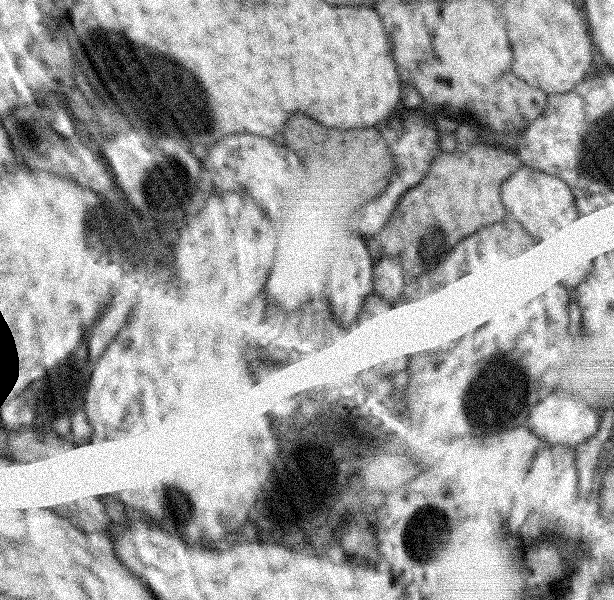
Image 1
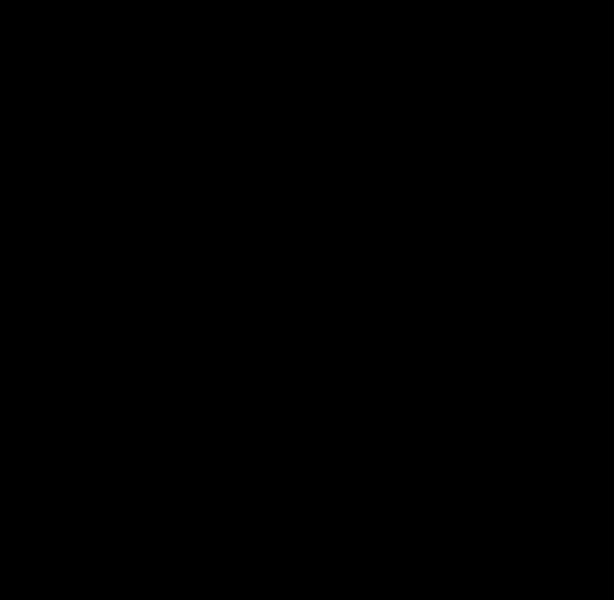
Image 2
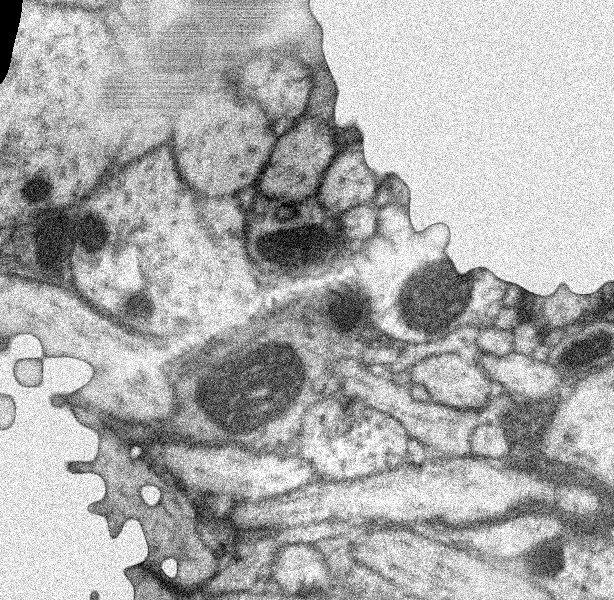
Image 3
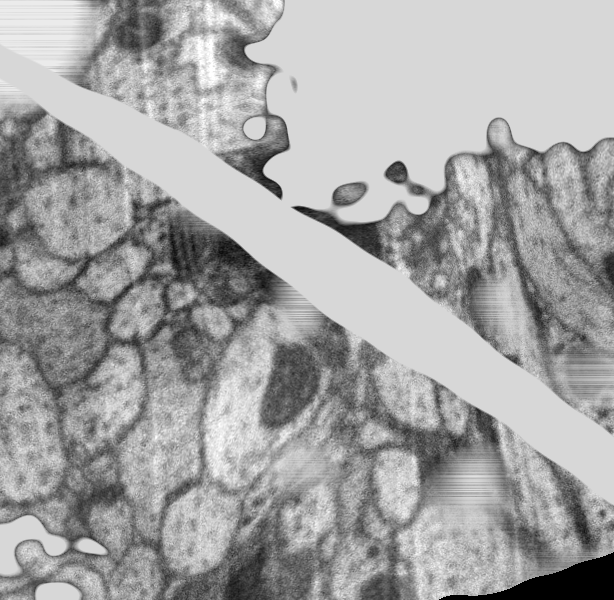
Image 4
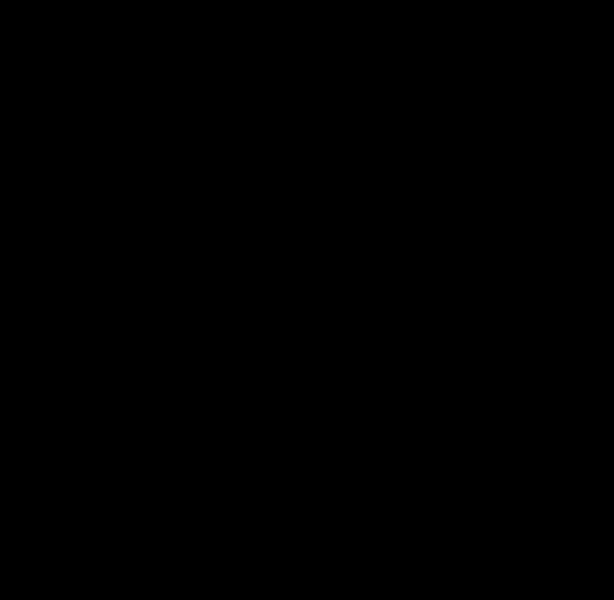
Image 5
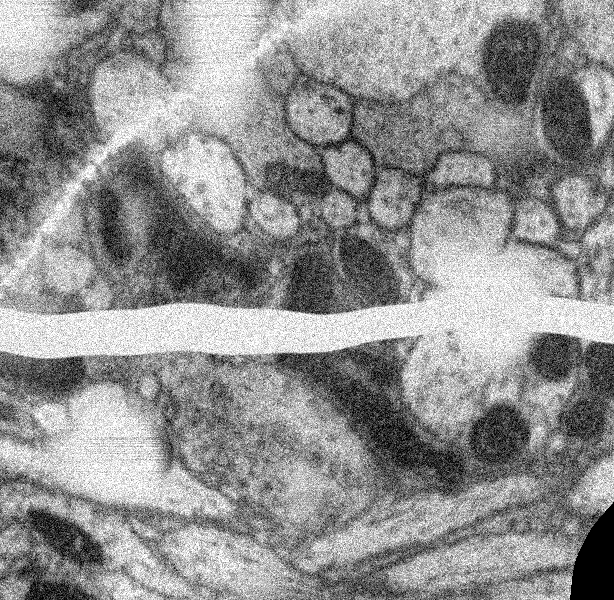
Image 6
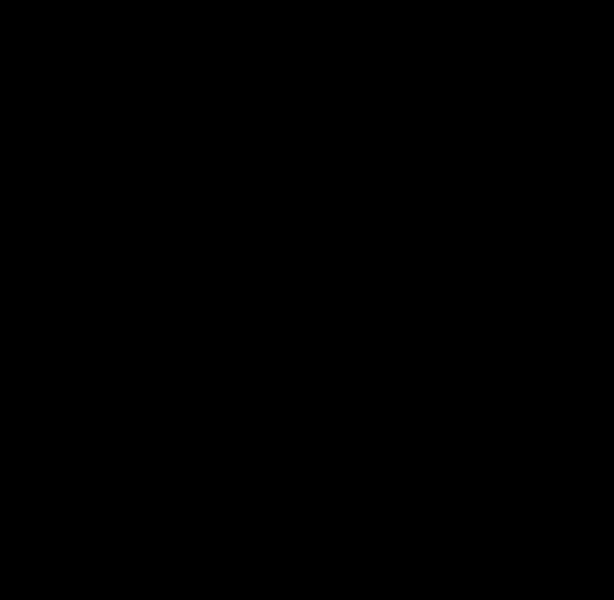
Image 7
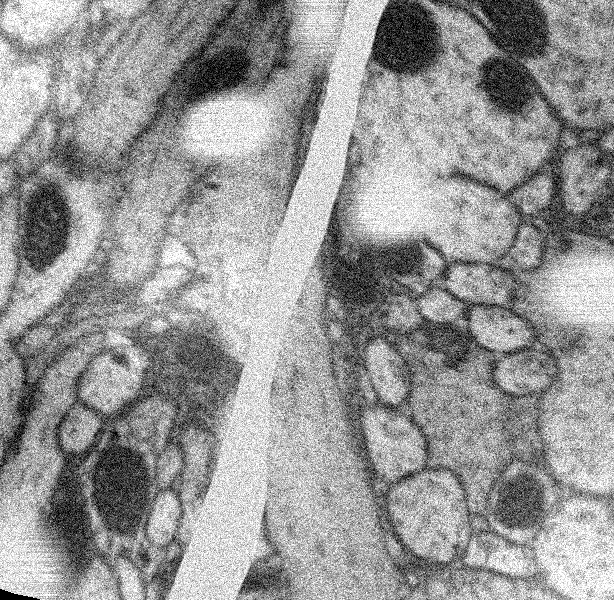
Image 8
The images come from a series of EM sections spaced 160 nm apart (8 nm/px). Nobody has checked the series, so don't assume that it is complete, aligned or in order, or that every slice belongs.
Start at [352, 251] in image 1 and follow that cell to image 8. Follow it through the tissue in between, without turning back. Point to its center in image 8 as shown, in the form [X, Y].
[500, 331]

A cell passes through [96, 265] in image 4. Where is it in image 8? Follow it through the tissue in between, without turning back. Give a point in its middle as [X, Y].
[473, 284]

